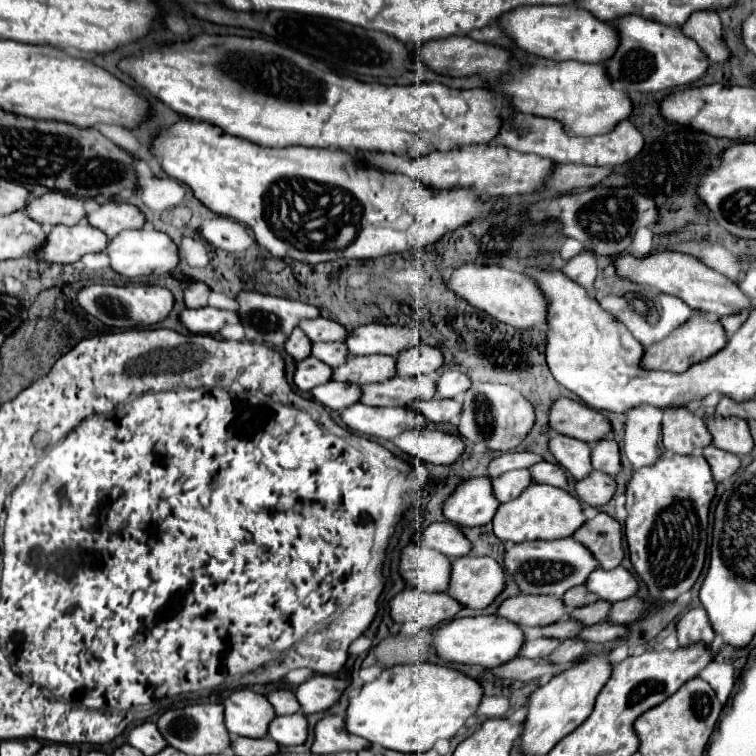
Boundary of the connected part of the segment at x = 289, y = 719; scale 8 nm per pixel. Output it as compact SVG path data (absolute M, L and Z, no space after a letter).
M302 712L276 716L268 726L268 736L280 746L298 746L308 738L308 722Z

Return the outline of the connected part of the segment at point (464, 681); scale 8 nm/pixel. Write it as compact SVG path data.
M424 662L424 664L392 666L392 668L386 668L376 680L364 684L358 696L352 696L352 698L350 698L348 710L346 710L346 730L348 730L350 734L354 734L354 736L366 738L370 744L378 744L378 746L384 746L384 748L388 748L388 750L398 750L398 752L426 752L426 750L430 750L430 748L434 746L436 740L440 740L440 738L452 738L452 736L464 726L466 718L476 712L476 708L478 708L478 704L480 704L480 698L482 698L482 688L480 688L480 684L478 684L476 680L468 678L466 674L458 672L458 670L452 670L452 668L446 668L446 666L438 666L438 664L428 664L428 662Z

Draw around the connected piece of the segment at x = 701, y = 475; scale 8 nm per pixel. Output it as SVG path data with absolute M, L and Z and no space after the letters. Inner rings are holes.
M660 456L652 466L636 468L626 486L626 510L628 518L624 522L624 534L630 550L630 562L646 584L648 594L654 602L674 602L680 594L688 592L698 580L704 560L706 560L706 536L708 536L708 510L716 494L716 484L704 456L680 456L672 458Z

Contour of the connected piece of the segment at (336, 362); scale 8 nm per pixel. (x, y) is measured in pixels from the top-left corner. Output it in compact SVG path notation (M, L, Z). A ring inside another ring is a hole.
M314 342L312 344L312 356L328 364L330 368L336 368L344 364L348 350L344 348L342 342Z

